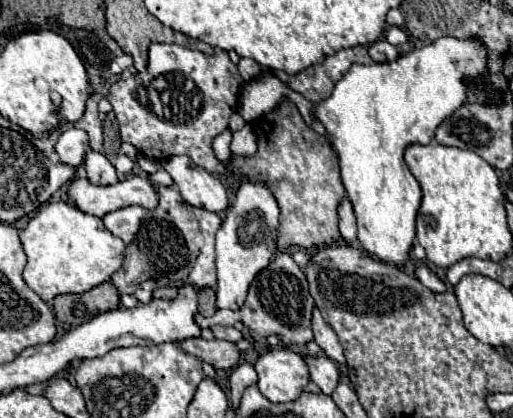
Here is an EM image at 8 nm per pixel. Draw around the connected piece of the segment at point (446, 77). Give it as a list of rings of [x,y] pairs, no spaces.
[[[442,36],[430,44],[414,48],[392,62],[382,64],[352,64],[352,68],[336,82],[330,98],[316,106],[316,116],[334,140],[334,150],[340,158],[340,174],[346,194],[354,206],[358,220],[358,240],[362,248],[382,262],[402,266],[408,260],[410,246],[416,236],[416,212],[420,208],[420,184],[404,162],[404,150],[410,144],[430,144],[434,130],[466,102],[474,82],[486,74],[486,46],[478,38]]]

